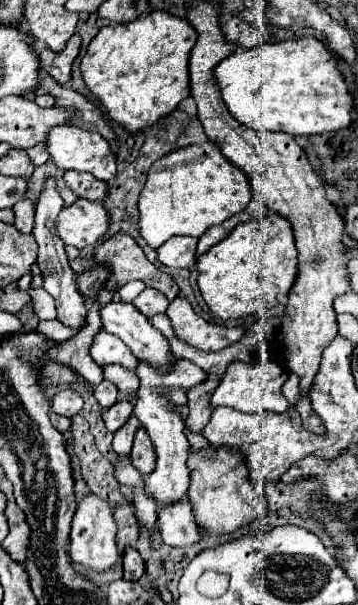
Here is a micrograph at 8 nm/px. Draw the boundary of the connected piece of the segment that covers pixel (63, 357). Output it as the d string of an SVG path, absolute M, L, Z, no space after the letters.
M109 282L101 294L97 296L99 300L91 306L91 310L87 312L87 328L81 330L77 336L73 336L71 340L59 344L57 348L51 348L49 350L49 358L57 360L57 362L65 362L69 366L73 366L85 380L91 382L91 386L95 386L97 382L103 380L103 372L101 368L91 360L91 354L89 354L89 348L93 344L93 336L99 332L101 328L101 316L99 316L99 310L101 310L101 304L109 304L113 300L113 294L119 290L117 284Z

